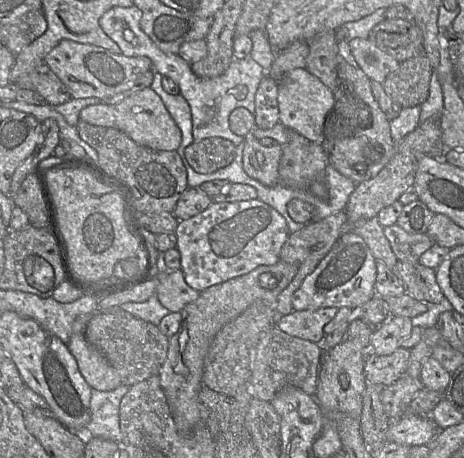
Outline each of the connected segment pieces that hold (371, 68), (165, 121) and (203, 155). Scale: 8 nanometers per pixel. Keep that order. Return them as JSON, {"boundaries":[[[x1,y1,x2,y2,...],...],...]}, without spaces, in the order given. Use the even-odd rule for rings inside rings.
{"boundaries":[[[368,38,347,41,355,61,371,81,382,84,401,64]],[[147,87,114,104,89,105,80,111,79,119,91,125,116,128,137,144,157,151,176,151,181,144,181,130,171,117,160,96]],[[209,137,185,148,189,165,200,174,210,174,228,166,236,156,236,146,228,139]]]}

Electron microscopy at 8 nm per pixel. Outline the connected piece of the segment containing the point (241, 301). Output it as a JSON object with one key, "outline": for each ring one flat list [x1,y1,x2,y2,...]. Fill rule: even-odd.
{"outline":[[284,261,274,265,260,265,245,275,203,290,194,302,187,304,180,312,180,328,169,338,166,360,158,375,180,434,189,436,197,425,202,425,203,410,199,392,204,359,216,334,255,301,265,301,276,310,279,294,291,283,297,271,297,265]]}

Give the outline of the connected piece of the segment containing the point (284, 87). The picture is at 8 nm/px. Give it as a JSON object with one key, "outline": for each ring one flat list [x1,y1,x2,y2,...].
{"outline":[[296,68,287,72,279,82,279,121,311,142,324,143,325,121,333,111,335,98,332,91,319,78,306,69]]}

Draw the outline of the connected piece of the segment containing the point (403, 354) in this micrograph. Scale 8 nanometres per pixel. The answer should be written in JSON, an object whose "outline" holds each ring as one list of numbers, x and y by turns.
{"outline":[[398,348,390,355,368,353,364,363,367,384,389,386,407,373,410,362,410,350]]}

